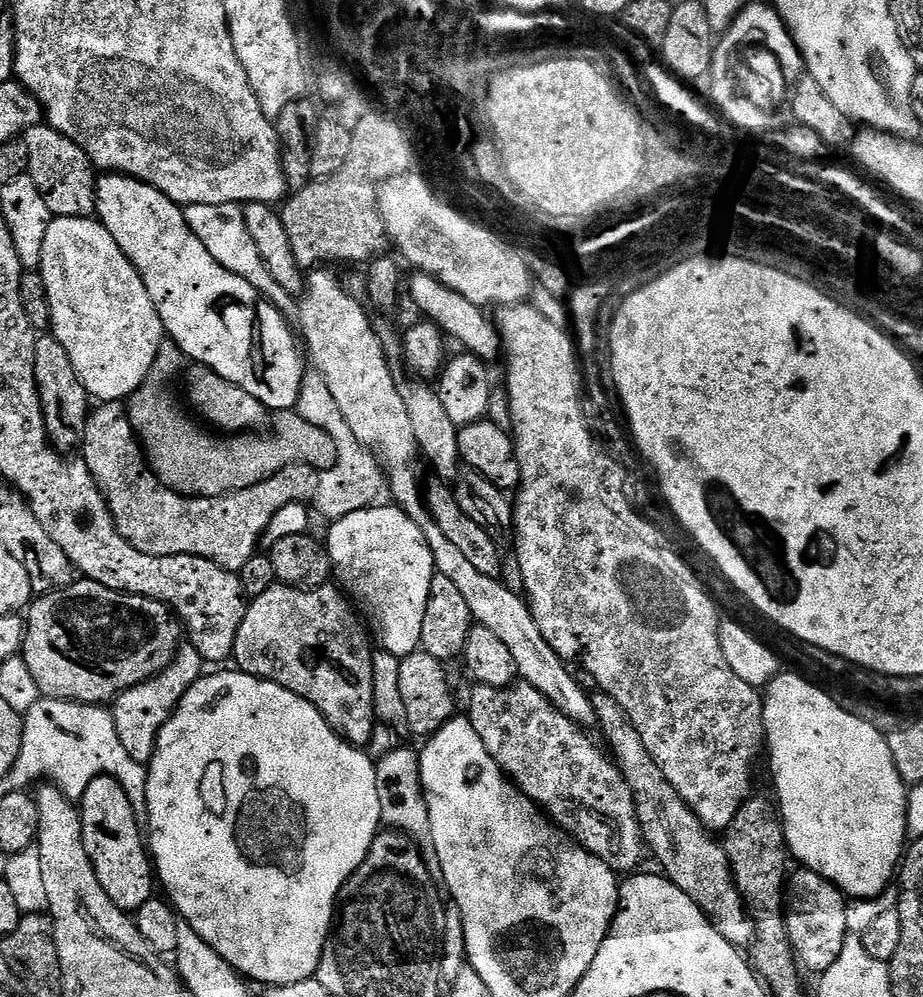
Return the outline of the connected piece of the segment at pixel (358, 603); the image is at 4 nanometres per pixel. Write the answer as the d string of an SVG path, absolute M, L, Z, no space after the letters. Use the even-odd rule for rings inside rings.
M380 507L354 510L346 518L331 521L326 547L339 587L362 613L378 648L403 658L420 648L430 582L438 573L420 527L401 508Z

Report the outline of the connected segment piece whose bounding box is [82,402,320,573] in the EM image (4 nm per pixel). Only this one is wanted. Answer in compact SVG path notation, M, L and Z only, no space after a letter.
M104 402L91 409L84 426L82 437L82 458L100 487L100 493L106 498L110 514L126 542L134 546L134 550L142 550L142 554L151 556L177 556L190 554L198 558L206 558L218 566L227 568L229 572L239 573L250 558L257 555L259 544L262 544L264 531L270 526L270 518L282 510L287 504L308 504L318 490L320 473L305 464L291 464L274 478L266 482L258 482L258 486L250 486L246 490L231 492L228 496L219 496L213 500L201 500L191 496L179 496L174 490L162 486L162 482L153 474L144 458L144 450L136 439L136 431L128 421L128 410L120 402Z

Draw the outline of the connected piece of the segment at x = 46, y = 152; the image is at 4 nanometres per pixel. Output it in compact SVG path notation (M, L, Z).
M46 122L35 124L22 133L26 142L26 150L30 150L30 166L28 175L31 176L34 186L46 198L46 206L52 211L53 217L66 218L91 217L96 211L96 181L97 169L92 159L66 134L54 130Z

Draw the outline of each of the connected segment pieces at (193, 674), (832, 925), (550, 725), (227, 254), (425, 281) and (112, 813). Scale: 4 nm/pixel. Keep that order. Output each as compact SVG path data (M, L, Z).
M184 642L181 643L170 666L161 670L153 680L142 682L116 697L110 708L114 726L118 730L122 747L130 753L130 758L134 758L134 762L145 766L151 764L162 726L166 726L166 722L182 702L186 690L190 690L190 686L194 686L194 682L198 682L205 672L206 662L202 654L198 654L198 650L194 650L192 644Z
M805 868L788 880L785 920L787 934L797 961L803 969L821 975L841 956L845 938L850 934L846 924L847 899L839 888L821 875Z
M516 682L506 688L482 684L473 689L466 709L467 718L482 740L482 746L486 746L490 758L494 758L504 775L525 792L557 828L568 833L587 852L606 862L613 872L635 873L639 869L636 867L640 864L640 855L645 855L646 845L636 817L632 791L611 755L599 743L596 745L581 725L570 722L566 714L559 712L541 692L534 690L534 686Z
M189 204L184 208L184 217L198 234L198 242L214 254L216 261L226 270L238 274L250 286L254 286L260 291L261 297L268 300L273 306L280 309L281 312L291 313L294 308L294 298L274 282L274 278L268 273L268 266L262 262L262 254L258 254L258 246L254 246L254 238L250 238L250 230L246 228L246 218L244 217L243 207L239 204L219 204L218 206L198 206Z
M416 272L413 280L406 284L406 292L412 295L412 304L421 313L423 319L431 320L440 327L449 341L457 340L465 353L477 356L479 360L493 362L500 360L502 356L502 345L500 343L500 331L495 328L493 321L484 317L485 309L479 304L462 298L454 290L450 290L442 282L438 282L433 276L425 272Z
M99 776L86 786L86 794L78 801L80 821L82 822L82 842L86 846L86 854L94 866L94 874L98 874L98 882L102 882L102 890L110 894L110 902L118 906L123 912L134 914L146 901L153 899L152 884L154 888L154 865L146 847L145 837L136 821L134 806L122 790L115 776Z

